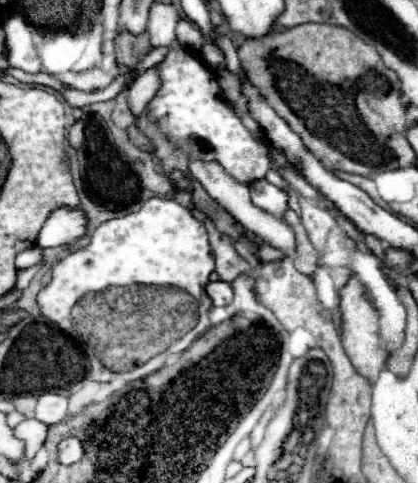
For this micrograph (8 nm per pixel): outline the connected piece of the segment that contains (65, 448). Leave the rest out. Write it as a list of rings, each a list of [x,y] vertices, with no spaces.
[[[68,436],[68,438],[60,440],[60,444],[58,444],[58,462],[60,464],[72,466],[72,464],[78,464],[84,456],[86,456],[86,448],[80,438]]]

